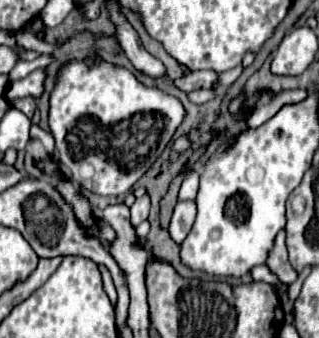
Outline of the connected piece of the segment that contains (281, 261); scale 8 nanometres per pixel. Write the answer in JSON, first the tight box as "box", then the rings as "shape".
{"box":[267,232,297,284],"shape":[[[281,232],[275,240],[275,246],[267,258],[267,266],[279,276],[279,280],[283,284],[291,284],[297,278],[297,272],[293,270],[293,266],[289,264],[287,258],[287,248],[285,248],[285,232]]]}

